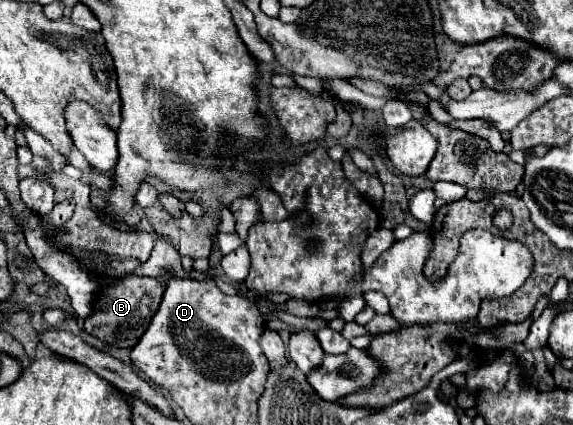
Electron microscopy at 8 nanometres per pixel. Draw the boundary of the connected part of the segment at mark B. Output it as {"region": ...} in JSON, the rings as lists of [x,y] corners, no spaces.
{"region":[[[164,269],[162,275],[158,275],[158,277],[126,275],[124,279],[116,281],[112,285],[106,285],[100,293],[100,299],[94,301],[92,313],[84,319],[84,329],[104,343],[132,349],[140,341],[142,333],[146,333],[152,317],[156,315],[156,311],[162,303],[162,295],[168,287],[168,281],[174,277],[176,275],[172,269]]]}

